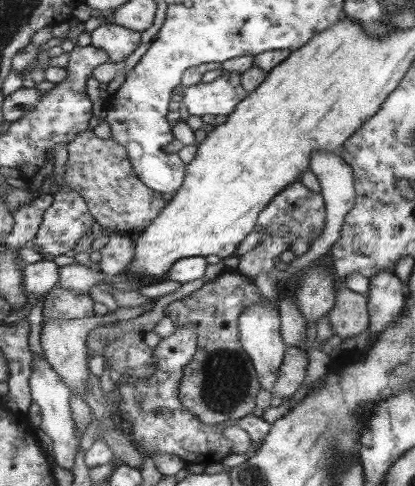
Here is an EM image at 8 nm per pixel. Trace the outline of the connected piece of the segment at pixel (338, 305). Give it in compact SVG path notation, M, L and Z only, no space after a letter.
M346 286L337 289L337 300L327 315L332 331L342 339L355 337L369 328L369 299Z

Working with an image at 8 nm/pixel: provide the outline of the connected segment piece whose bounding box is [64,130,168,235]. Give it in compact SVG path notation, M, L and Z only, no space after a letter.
M93 130L83 132L68 144L69 160L65 184L84 194L99 232L132 234L152 224L168 202L149 188L133 168L129 150L114 139L98 138Z

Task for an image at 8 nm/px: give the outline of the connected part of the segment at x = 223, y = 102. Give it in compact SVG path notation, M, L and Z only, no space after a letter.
M223 72L210 83L198 83L183 89L186 110L192 116L228 116L232 115L237 104L244 100L249 92L242 85L242 76L238 72Z

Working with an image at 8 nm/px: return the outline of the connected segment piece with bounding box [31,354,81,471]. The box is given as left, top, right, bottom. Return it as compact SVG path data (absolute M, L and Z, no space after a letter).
M46 354L36 355L33 369L31 380L33 399L34 402L42 407L42 415L44 415L40 429L54 442L54 463L66 470L74 470L76 458L78 458L78 452L80 452L81 440L76 437L76 431L79 427L74 418L72 389L64 380L64 377L54 368L54 365L50 363L50 359L48 359Z

